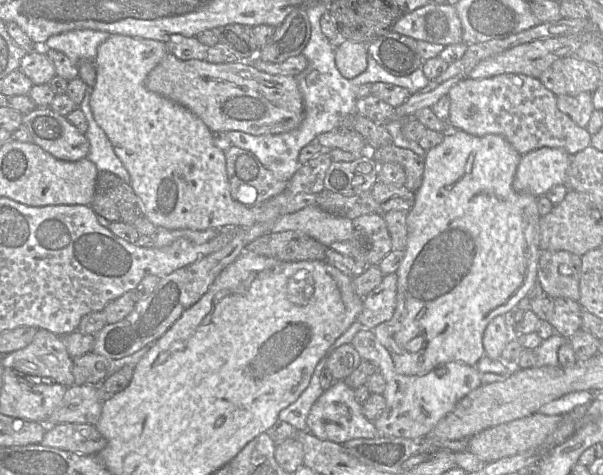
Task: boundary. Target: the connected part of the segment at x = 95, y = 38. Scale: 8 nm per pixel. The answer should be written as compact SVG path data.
M91 29L69 31L49 37L43 46L43 51L58 50L76 65L83 59L94 63L98 47L111 35L109 32Z

